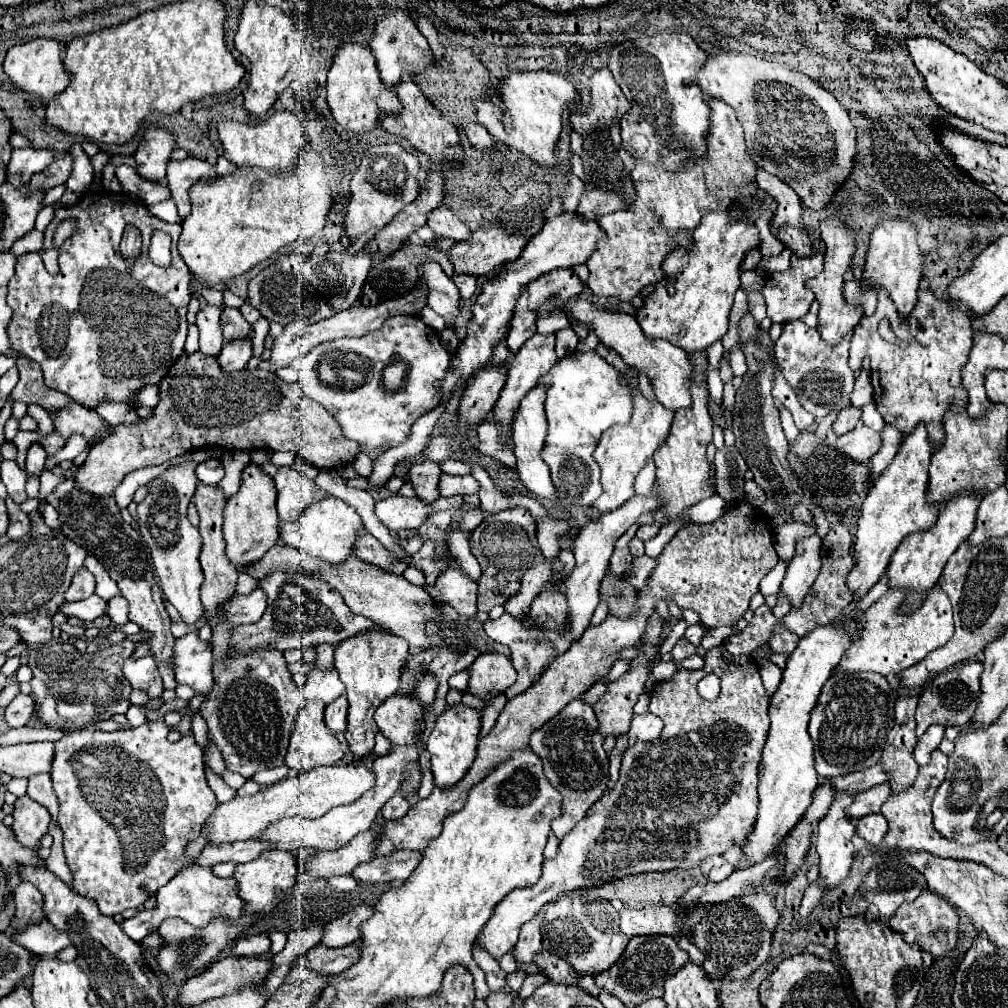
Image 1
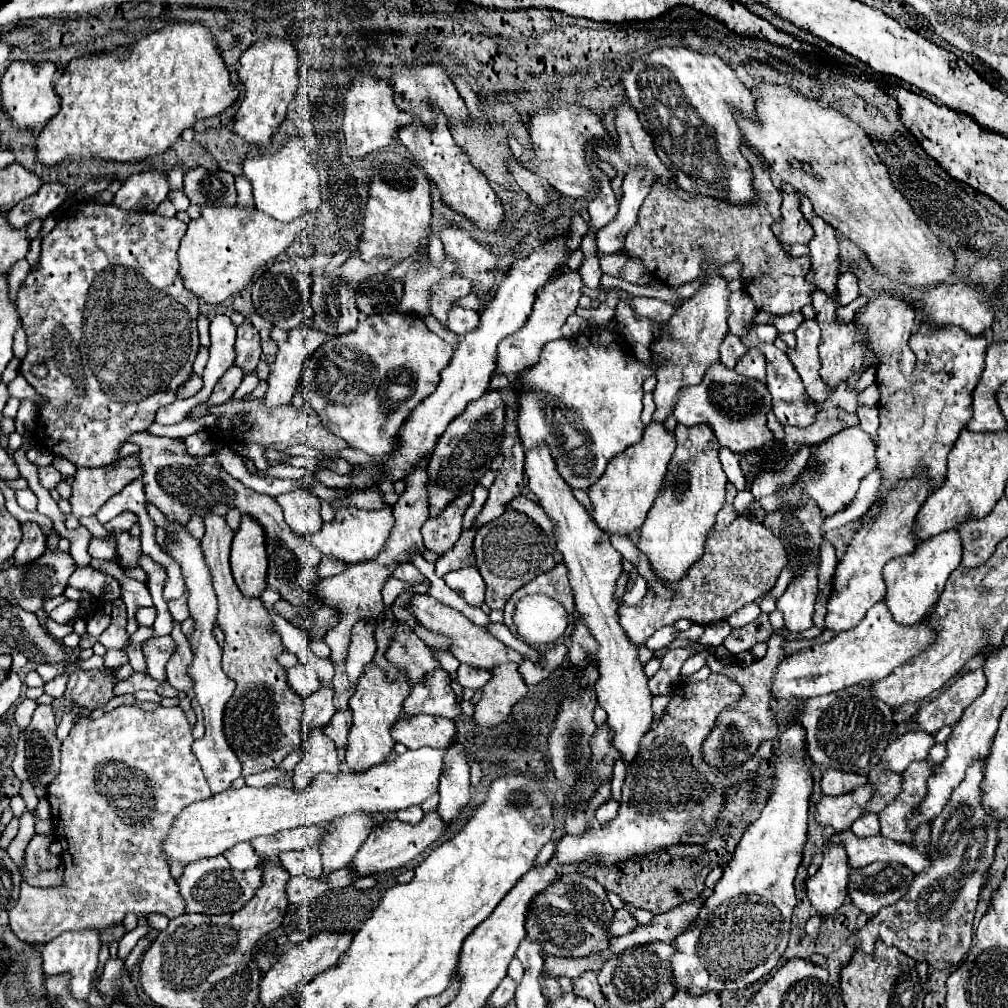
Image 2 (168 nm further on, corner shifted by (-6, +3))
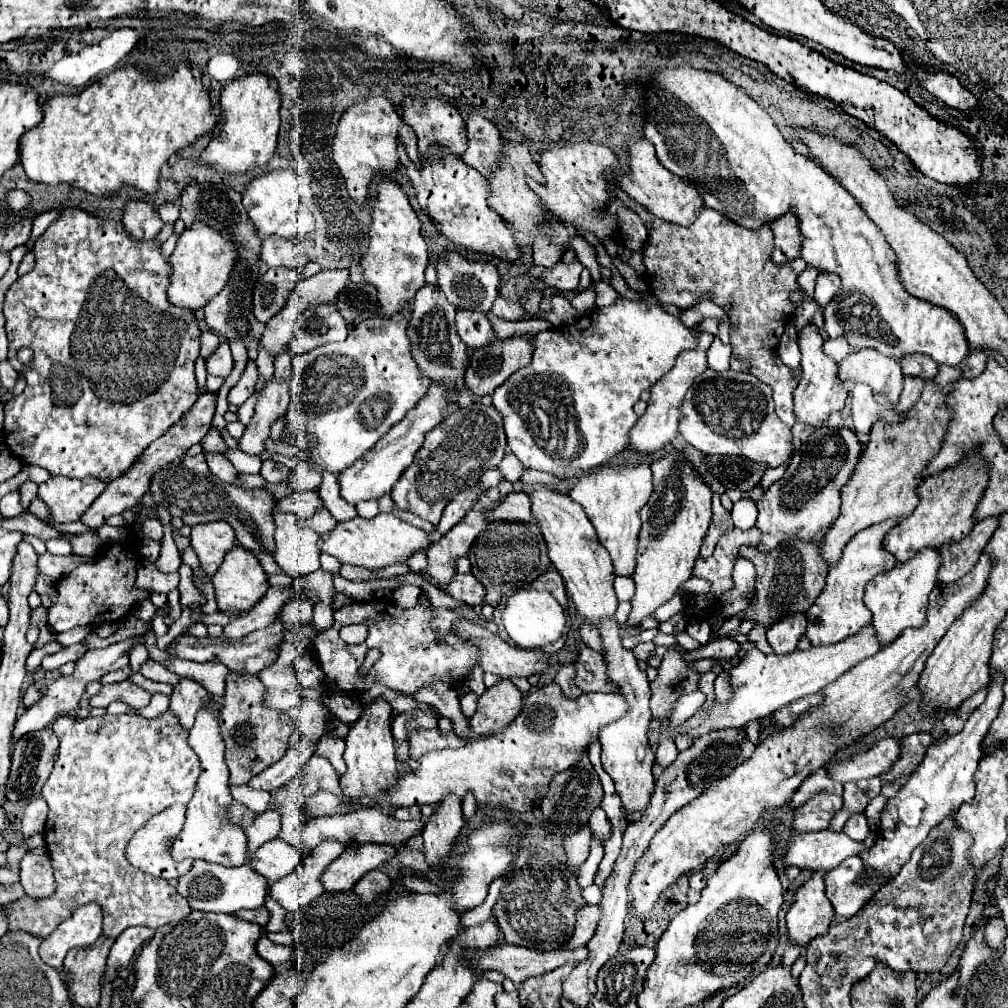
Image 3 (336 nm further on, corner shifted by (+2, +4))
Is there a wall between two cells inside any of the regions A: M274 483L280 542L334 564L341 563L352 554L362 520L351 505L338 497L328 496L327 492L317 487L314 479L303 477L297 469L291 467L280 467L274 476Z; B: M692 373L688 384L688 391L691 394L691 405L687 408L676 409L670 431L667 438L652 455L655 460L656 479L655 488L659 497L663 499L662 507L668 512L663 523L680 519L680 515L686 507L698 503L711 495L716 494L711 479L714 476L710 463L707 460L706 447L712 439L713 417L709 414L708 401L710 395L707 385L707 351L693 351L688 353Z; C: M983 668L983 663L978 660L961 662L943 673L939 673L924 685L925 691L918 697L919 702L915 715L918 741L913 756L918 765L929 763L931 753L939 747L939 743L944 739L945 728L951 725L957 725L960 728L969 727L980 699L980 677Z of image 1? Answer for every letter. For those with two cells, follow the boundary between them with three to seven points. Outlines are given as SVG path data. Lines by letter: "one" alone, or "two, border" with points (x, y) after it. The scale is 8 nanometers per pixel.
A: two, border (327, 496), (309, 504), (297, 519), (284, 521), (280, 524)
B: one
C: two, border (946, 727), (939, 724), (931, 724), (922, 736), (918, 738)

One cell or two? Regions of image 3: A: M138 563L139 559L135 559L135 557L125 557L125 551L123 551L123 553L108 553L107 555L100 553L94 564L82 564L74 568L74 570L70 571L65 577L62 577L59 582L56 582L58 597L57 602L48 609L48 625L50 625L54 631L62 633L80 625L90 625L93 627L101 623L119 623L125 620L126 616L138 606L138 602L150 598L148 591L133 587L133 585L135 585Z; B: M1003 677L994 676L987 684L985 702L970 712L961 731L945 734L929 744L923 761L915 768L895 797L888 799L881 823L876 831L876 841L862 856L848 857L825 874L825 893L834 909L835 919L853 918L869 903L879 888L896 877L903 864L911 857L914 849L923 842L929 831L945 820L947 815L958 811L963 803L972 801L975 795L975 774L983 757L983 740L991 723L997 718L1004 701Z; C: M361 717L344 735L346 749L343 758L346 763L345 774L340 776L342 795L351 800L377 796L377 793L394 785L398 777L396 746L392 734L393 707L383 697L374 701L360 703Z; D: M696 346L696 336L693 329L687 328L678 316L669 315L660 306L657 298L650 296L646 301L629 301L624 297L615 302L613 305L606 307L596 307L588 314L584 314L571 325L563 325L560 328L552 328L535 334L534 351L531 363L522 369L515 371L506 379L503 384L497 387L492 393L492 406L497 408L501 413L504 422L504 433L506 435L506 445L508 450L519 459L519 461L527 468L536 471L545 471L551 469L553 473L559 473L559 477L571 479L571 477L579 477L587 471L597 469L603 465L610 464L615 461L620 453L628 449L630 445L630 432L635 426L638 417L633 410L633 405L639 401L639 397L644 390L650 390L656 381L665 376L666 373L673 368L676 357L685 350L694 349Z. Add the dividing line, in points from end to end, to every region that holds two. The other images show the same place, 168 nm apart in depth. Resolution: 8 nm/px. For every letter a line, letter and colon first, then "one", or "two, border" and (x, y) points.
A: one
B: two, border (862, 856), (862, 860), (867, 865), (878, 869), (888, 878)
C: one
D: one

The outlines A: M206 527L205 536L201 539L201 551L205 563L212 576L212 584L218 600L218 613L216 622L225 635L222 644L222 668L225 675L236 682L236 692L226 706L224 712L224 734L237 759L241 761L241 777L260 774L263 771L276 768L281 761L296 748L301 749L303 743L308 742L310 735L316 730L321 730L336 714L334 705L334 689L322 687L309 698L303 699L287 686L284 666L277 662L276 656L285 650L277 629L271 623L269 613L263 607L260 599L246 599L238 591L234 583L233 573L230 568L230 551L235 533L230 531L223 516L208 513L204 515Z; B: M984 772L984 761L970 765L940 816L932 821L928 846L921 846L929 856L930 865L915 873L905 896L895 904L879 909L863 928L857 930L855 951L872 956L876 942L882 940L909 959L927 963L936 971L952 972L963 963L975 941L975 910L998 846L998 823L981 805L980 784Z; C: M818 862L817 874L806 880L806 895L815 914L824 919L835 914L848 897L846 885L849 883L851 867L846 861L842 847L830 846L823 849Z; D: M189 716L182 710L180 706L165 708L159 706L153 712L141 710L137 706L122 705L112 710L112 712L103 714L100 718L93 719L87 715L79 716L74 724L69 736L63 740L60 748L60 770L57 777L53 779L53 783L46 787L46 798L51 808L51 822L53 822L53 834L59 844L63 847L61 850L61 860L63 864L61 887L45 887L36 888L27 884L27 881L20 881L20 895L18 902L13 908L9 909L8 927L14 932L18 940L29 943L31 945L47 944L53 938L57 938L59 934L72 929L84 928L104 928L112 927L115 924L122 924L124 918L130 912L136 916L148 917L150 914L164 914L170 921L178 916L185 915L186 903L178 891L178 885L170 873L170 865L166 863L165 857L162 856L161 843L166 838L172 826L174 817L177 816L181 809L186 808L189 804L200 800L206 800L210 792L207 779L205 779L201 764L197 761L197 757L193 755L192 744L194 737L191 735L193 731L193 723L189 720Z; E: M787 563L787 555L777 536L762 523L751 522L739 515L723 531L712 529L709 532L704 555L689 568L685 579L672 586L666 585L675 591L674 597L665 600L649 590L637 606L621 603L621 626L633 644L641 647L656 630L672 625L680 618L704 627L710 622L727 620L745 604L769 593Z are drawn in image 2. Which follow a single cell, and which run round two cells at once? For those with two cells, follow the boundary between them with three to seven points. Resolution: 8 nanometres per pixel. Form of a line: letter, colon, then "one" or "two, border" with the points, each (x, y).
A: two, border (304, 699), (300, 732), (303, 742)
B: one
C: one
D: one
E: one

